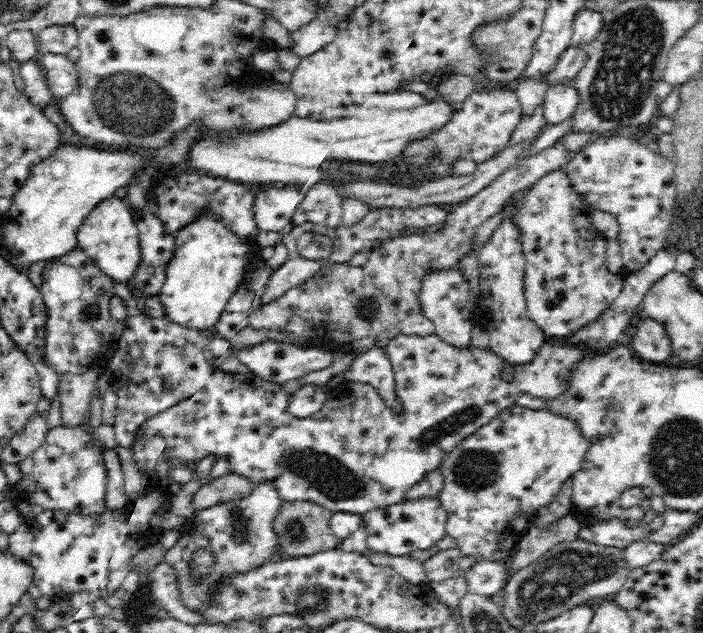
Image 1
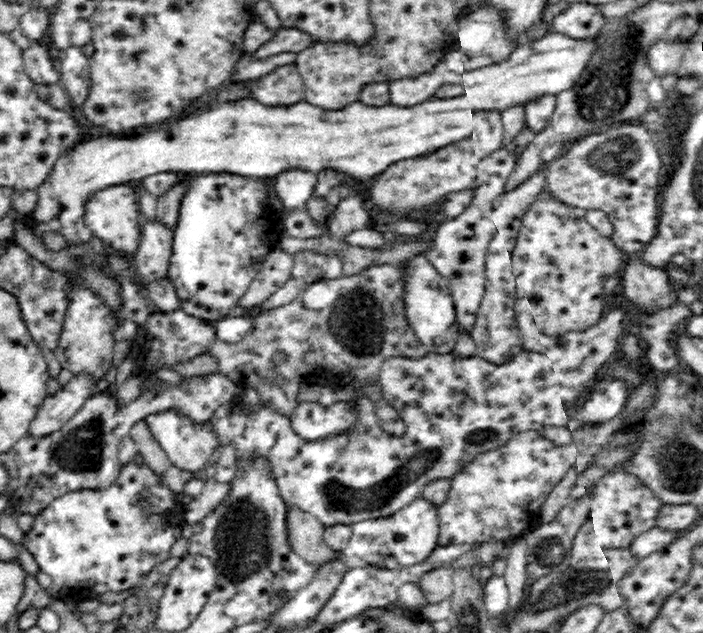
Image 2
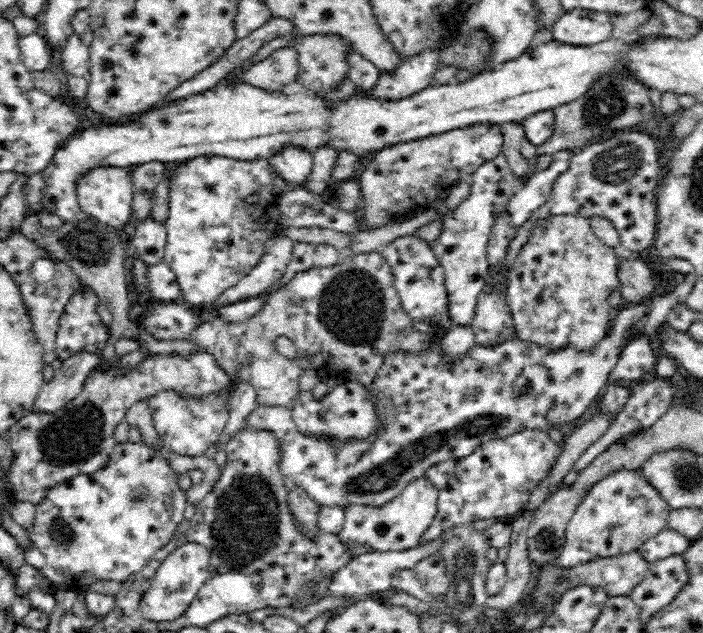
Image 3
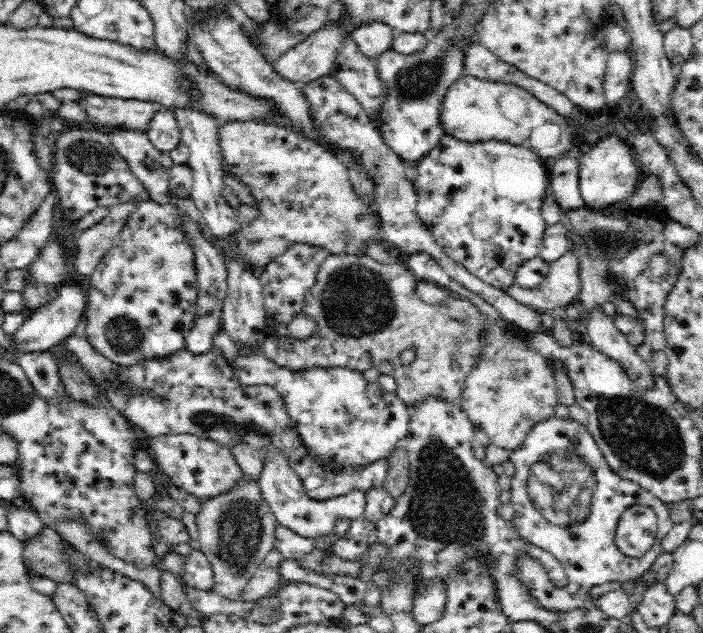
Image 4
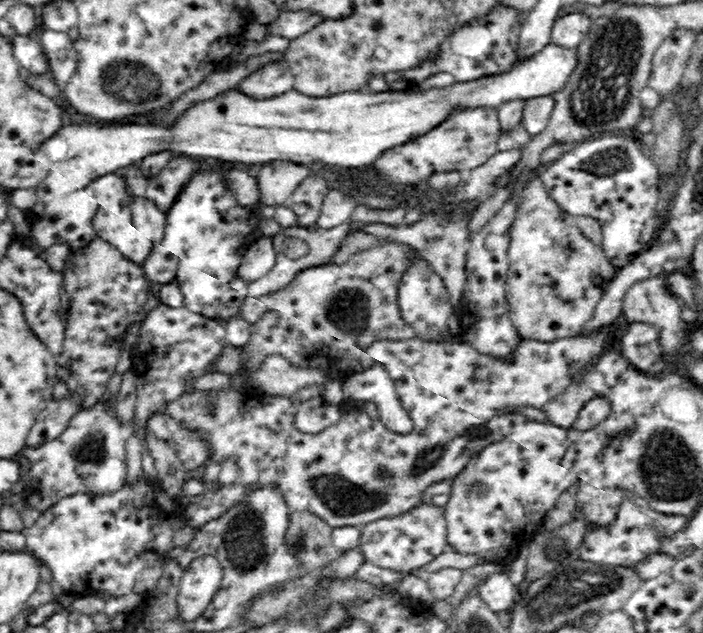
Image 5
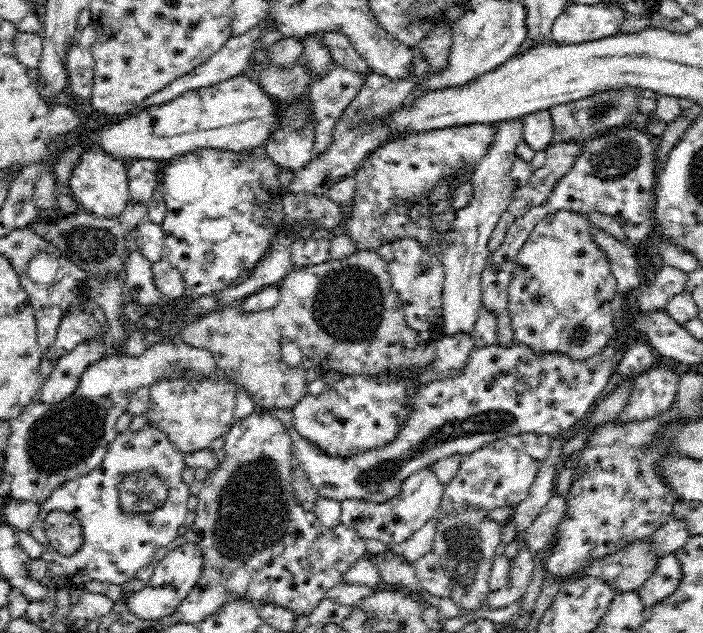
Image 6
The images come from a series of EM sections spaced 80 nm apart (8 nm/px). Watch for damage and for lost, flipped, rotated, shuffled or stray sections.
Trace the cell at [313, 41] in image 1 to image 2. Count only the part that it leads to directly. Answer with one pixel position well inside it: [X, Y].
[289, 40]

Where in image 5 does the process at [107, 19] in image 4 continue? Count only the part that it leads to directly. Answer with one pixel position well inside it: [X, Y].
[569, 31]

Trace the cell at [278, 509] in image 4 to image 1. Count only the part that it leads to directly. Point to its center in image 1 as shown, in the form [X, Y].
[416, 525]

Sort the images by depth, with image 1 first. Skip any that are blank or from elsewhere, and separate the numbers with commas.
1, 5, 2, 3, 6, 4

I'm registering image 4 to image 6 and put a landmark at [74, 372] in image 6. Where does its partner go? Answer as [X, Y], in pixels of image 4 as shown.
[628, 372]

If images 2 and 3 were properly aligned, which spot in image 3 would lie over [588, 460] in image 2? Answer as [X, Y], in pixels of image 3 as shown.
[591, 471]

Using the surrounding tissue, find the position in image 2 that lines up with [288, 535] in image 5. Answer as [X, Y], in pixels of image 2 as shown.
[281, 540]

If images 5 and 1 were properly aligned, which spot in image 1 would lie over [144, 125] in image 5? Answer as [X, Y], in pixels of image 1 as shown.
[146, 144]

